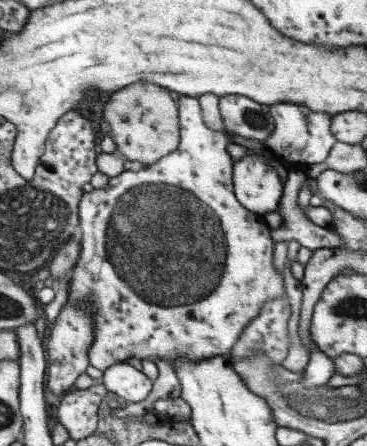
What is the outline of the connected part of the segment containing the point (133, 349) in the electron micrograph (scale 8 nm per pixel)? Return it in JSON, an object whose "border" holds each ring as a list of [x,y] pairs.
{"border":[[[179,95],[178,104],[180,105],[180,148],[176,152],[173,152],[169,156],[165,156],[159,162],[156,162],[153,166],[133,166],[126,169],[119,176],[109,179],[109,184],[102,189],[93,189],[92,191],[85,193],[84,198],[81,201],[81,220],[82,220],[82,237],[80,238],[81,254],[75,268],[69,275],[69,294],[67,301],[74,302],[75,300],[82,300],[85,296],[90,296],[96,304],[96,343],[93,345],[91,355],[89,356],[92,366],[98,368],[99,371],[107,372],[109,367],[115,366],[115,364],[129,363],[131,358],[137,358],[137,360],[147,360],[156,363],[158,360],[165,360],[169,366],[173,367],[173,370],[177,370],[177,366],[174,364],[181,358],[187,358],[191,362],[201,362],[201,360],[213,360],[217,356],[229,357],[232,349],[236,347],[237,341],[242,337],[243,331],[261,314],[263,307],[268,304],[270,300],[275,300],[284,296],[285,294],[285,282],[283,282],[283,275],[278,272],[275,264],[275,249],[276,242],[271,238],[272,228],[267,224],[266,217],[259,213],[252,213],[245,205],[240,203],[240,200],[236,197],[234,191],[234,168],[235,162],[231,158],[231,154],[227,152],[227,144],[235,144],[232,134],[226,132],[217,131],[216,129],[209,128],[204,121],[202,115],[202,108],[198,98],[190,96]]]}

